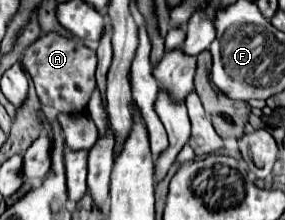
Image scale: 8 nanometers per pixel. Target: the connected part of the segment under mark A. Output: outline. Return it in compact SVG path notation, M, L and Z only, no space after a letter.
M55 32L43 34L37 38L29 48L21 54L25 72L31 76L39 100L45 106L55 108L63 114L85 114L89 96L95 88L95 68L97 68L97 56L95 50L87 48L81 42L75 42L71 38L63 38Z

